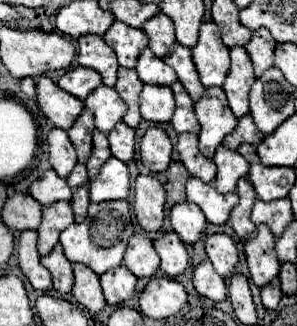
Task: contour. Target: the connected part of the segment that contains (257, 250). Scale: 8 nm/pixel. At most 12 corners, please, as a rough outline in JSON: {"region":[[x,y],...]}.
{"region":[[270,228],[244,246],[250,276],[266,286],[280,272]]}

